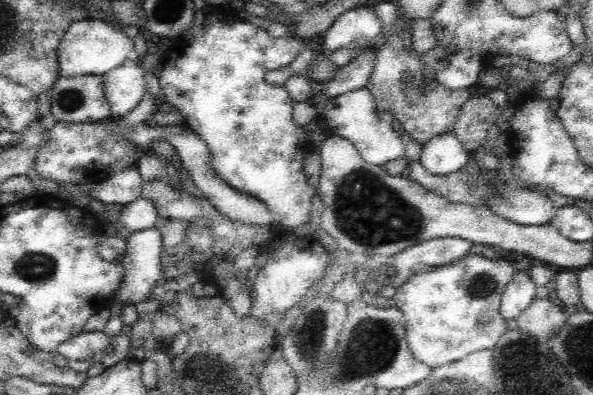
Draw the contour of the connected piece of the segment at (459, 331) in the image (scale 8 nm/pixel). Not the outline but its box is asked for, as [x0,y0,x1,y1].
[393,254,515,368]

